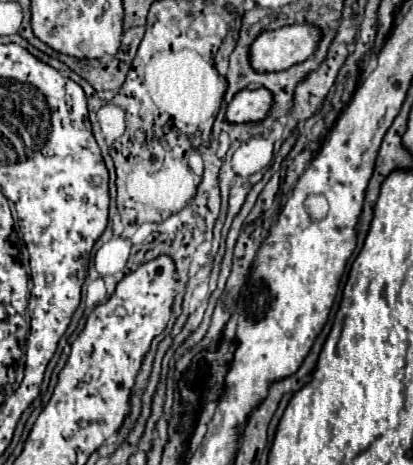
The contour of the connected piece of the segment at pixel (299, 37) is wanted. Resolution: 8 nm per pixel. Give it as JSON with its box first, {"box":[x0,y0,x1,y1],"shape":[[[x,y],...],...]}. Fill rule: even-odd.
{"box":[250,22,322,72],"shape":[[[302,22],[302,24],[292,24],[292,26],[284,26],[272,32],[262,32],[252,48],[250,48],[250,62],[254,64],[254,68],[258,68],[258,72],[278,72],[278,70],[286,70],[292,64],[300,64],[304,62],[316,48],[318,42],[322,38],[322,30],[314,24]]]}

